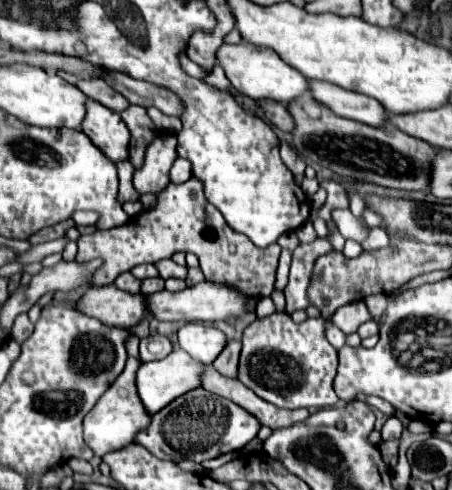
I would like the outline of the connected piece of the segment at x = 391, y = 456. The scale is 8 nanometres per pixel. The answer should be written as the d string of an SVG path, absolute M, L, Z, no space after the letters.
M390 440L390 442L382 442L378 448L380 448L380 454L382 454L382 460L388 464L388 466L396 466L398 462L398 444L400 440Z

